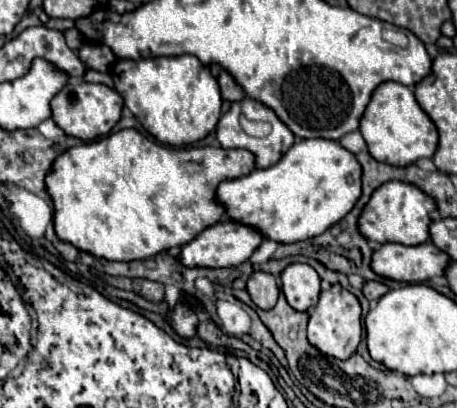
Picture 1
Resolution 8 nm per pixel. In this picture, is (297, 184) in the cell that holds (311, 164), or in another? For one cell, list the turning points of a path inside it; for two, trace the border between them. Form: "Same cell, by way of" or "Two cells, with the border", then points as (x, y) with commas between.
Same cell, by way of (304, 174)

